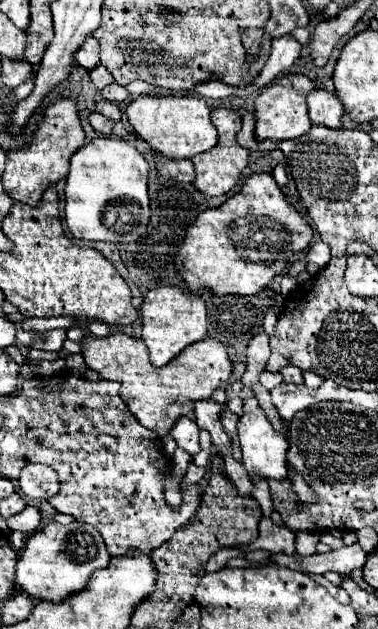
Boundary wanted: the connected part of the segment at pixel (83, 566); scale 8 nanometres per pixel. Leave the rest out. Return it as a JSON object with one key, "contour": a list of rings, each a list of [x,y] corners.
{"contour":[[[50,523],[44,529],[32,533],[26,541],[24,553],[16,565],[16,583],[36,601],[62,603],[74,591],[86,587],[94,571],[108,567],[110,555],[104,547],[100,533],[86,523]]]}

